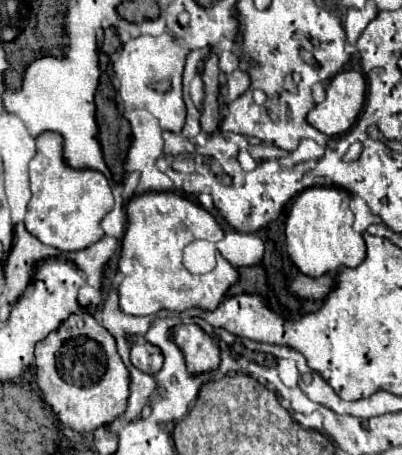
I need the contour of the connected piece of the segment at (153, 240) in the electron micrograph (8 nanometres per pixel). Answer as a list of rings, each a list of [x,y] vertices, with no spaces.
[[[144,193],[134,197],[128,207],[128,229],[122,239],[118,269],[126,275],[118,285],[120,309],[128,315],[154,315],[162,309],[186,311],[192,307],[216,309],[224,293],[238,281],[238,269],[218,257],[218,265],[204,273],[192,275],[182,265],[182,251],[196,239],[218,241],[224,229],[212,213],[176,193]]]

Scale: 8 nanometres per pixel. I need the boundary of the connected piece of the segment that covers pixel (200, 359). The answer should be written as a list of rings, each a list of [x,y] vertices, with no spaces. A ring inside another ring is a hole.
[[[178,325],[172,331],[176,345],[184,351],[188,371],[192,375],[218,369],[220,349],[212,335],[204,333],[198,325]]]

